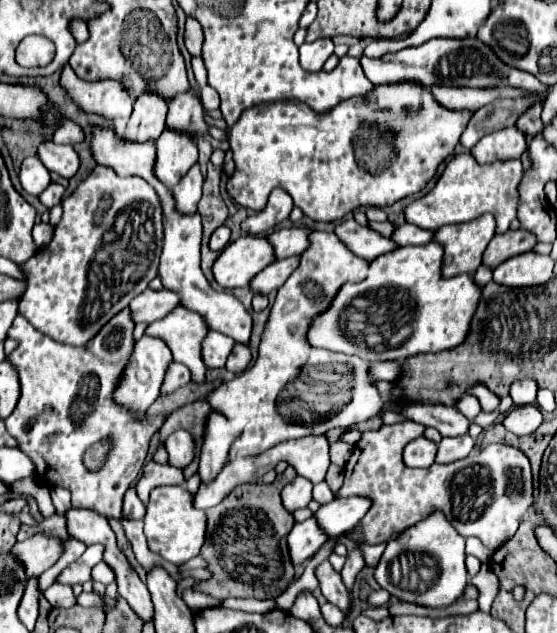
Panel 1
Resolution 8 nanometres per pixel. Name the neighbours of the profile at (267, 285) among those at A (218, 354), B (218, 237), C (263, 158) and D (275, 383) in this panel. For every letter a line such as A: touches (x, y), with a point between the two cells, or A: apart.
A: apart
B: apart
C: apart
D: touches (291, 272)

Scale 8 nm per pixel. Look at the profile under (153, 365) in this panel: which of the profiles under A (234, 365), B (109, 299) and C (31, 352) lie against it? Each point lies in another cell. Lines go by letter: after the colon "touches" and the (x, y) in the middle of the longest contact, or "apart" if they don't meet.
A: apart
B: apart
C: touches (120, 381)

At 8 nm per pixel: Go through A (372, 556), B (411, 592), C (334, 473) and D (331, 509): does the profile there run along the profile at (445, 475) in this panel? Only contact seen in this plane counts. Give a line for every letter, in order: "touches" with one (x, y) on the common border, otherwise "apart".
A: touches (372, 544)
B: touches (444, 516)
C: touches (342, 481)
D: touches (363, 516)

